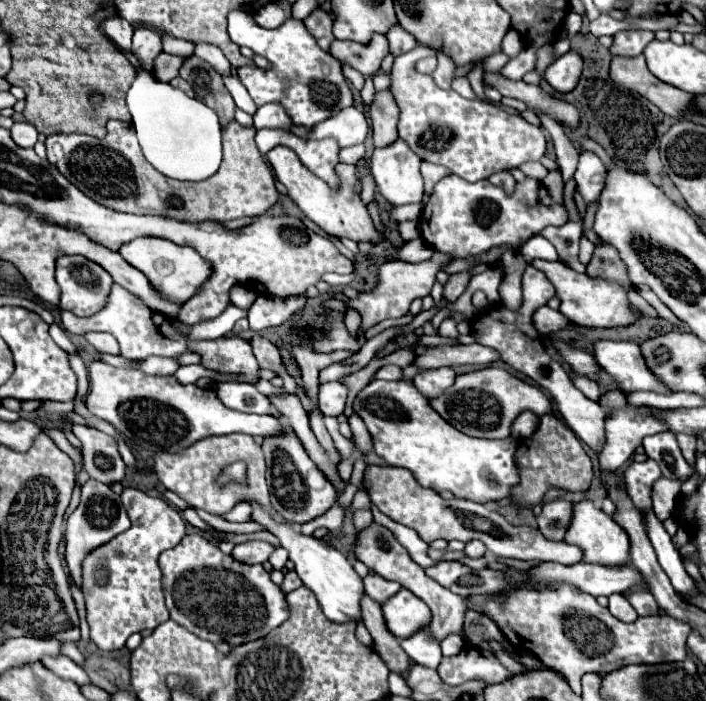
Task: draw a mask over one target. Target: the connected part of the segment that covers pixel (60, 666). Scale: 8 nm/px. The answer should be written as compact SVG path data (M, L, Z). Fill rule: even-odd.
M46 657L46 659L42 659L42 665L46 667L46 669L50 669L52 673L56 673L58 677L62 677L62 679L70 679L70 681L74 681L76 685L90 685L90 679L88 679L88 675L86 675L86 671L82 669L82 667L78 667L72 659L68 659L68 657Z

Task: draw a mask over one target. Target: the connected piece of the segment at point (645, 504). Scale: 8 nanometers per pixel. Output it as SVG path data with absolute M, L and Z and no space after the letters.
M646 459L644 463L630 463L624 471L626 493L632 499L638 511L652 509L652 485L662 477L662 471L654 459Z

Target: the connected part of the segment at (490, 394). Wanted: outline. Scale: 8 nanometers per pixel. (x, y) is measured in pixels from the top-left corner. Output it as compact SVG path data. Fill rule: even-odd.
M486 367L480 371L470 371L456 377L456 383L444 391L438 399L430 401L434 409L458 431L470 437L482 439L504 439L508 437L508 429L512 421L522 411L534 411L534 415L550 415L552 403L550 399L536 387L530 385L500 367Z

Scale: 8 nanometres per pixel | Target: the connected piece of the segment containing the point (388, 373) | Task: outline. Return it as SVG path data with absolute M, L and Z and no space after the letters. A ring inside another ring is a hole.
M387 365L380 368L376 372L375 378L379 380L386 380L386 381L406 380L403 377L402 369L396 365Z

